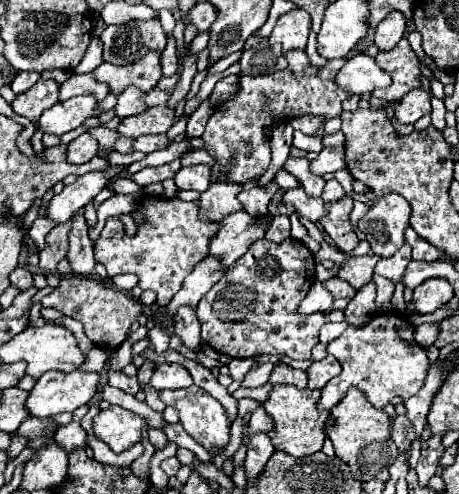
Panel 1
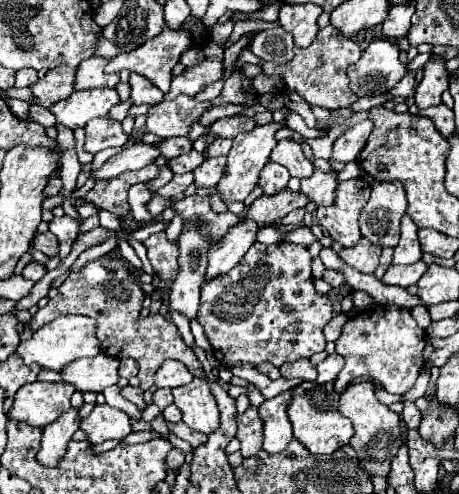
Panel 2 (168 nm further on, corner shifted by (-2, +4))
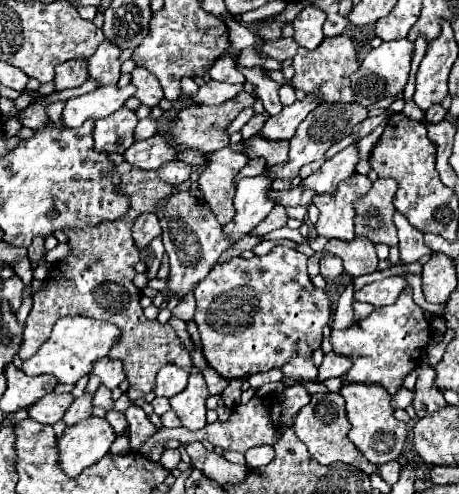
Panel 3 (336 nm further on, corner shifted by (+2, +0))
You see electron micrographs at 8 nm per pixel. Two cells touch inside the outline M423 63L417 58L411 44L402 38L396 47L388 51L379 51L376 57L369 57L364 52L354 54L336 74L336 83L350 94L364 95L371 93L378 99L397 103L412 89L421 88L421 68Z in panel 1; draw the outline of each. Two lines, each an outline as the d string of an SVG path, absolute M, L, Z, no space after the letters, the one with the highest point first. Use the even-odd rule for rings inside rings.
M402 38L396 47L388 51L379 51L375 60L378 67L390 74L392 83L388 87L374 90L372 96L388 103L397 103L412 89L421 88L419 77L423 63L406 38Z
M364 52L354 54L336 74L336 83L350 94L364 95L388 87L392 78L387 71L378 67L374 57Z

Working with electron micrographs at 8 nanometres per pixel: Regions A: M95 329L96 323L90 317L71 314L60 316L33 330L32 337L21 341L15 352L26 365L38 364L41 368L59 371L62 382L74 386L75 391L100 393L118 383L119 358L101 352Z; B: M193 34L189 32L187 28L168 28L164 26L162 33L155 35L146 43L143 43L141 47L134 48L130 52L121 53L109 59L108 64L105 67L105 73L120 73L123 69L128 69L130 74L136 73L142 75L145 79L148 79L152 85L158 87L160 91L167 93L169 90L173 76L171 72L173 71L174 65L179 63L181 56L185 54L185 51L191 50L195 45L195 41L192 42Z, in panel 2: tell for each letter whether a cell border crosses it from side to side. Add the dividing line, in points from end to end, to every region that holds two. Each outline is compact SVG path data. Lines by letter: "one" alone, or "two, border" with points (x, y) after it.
A: two, border (101, 352), (89, 357), (78, 357), (70, 361), (59, 371)
B: one

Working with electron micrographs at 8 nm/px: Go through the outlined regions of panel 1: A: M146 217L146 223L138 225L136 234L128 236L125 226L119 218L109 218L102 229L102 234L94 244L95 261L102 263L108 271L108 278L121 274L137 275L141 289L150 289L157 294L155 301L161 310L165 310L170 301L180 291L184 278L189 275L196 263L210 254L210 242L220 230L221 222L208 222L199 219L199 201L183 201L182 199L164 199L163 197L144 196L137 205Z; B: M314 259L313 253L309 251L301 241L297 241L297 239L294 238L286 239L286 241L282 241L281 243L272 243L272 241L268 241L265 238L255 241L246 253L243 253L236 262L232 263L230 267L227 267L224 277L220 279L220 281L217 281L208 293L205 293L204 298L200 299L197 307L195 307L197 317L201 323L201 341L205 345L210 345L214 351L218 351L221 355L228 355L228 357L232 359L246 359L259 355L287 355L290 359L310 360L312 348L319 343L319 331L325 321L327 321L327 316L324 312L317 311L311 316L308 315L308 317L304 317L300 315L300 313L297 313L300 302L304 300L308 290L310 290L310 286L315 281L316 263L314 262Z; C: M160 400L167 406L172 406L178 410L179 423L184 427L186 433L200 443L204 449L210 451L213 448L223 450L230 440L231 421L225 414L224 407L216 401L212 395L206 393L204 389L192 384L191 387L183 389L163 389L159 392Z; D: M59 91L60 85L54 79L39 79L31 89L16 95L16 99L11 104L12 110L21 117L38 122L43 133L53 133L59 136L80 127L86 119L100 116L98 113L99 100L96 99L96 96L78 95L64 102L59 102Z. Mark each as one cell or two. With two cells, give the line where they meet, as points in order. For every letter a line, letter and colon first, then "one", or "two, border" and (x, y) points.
A: one
B: one
C: one
D: two, border (59, 102), (50, 106), (39, 117), (38, 121)

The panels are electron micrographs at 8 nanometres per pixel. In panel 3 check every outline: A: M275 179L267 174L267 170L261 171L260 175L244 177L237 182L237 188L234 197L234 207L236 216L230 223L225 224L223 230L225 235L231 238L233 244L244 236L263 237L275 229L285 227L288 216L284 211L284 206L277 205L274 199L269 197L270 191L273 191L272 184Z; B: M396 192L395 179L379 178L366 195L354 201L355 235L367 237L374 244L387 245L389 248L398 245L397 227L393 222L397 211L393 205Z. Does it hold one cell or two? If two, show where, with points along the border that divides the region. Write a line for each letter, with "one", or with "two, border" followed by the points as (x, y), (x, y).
A: two, border (276, 205), (262, 219), (248, 234)
B: one

